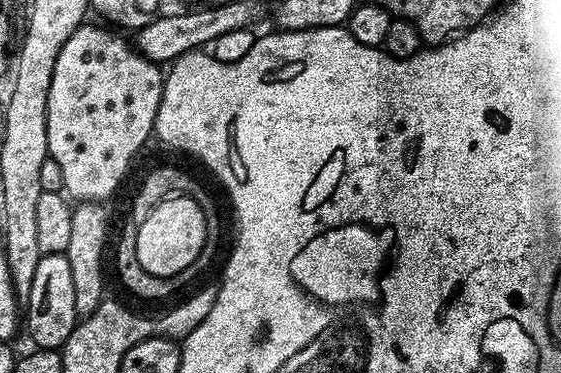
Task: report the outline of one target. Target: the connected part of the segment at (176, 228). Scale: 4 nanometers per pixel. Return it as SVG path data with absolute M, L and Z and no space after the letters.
M175 195L162 199L152 207L148 215L137 223L135 253L138 261L147 273L169 278L191 265L205 243L205 217L203 210L193 199L185 195Z

